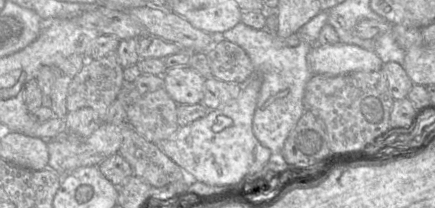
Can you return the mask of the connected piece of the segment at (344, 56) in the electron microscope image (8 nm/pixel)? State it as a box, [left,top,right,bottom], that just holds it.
[309,42,384,76]

